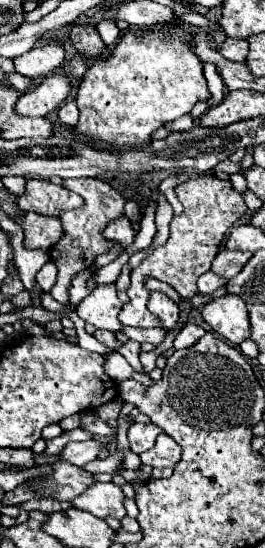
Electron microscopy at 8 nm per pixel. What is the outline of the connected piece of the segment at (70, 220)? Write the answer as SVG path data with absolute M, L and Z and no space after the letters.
M73 178L73 180L63 180L61 182L67 190L73 190L77 194L83 196L85 204L79 208L79 210L71 210L71 212L65 212L61 216L61 222L63 222L63 228L65 228L65 236L51 248L51 258L55 262L55 266L59 268L59 278L51 290L51 296L61 302L63 306L69 306L67 298L69 298L69 282L71 278L93 266L95 258L107 250L111 250L111 240L103 238L103 228L107 226L109 220L117 218L123 214L123 204L125 200L121 198L121 194L107 182L103 180L97 180L97 178Z

